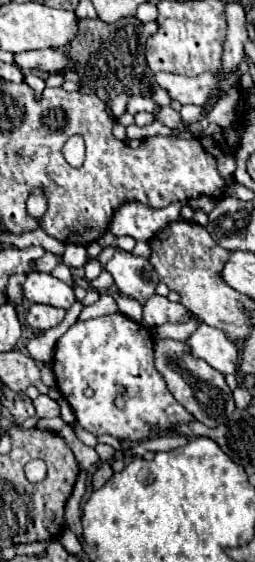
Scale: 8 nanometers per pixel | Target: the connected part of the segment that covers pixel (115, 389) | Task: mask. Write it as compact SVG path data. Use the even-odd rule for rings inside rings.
M120 312L86 322L78 320L70 326L56 342L52 364L56 384L74 410L76 426L94 436L110 434L120 442L140 442L152 434L172 434L178 424L194 422L156 372L152 346L150 330ZM86 388L94 390L92 398L84 396ZM116 396L124 398L124 408L116 406Z

